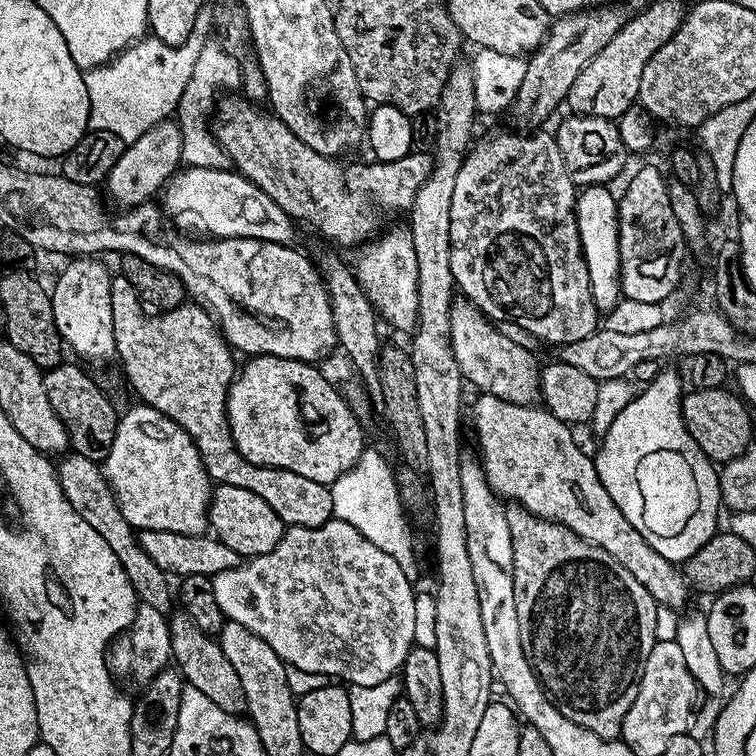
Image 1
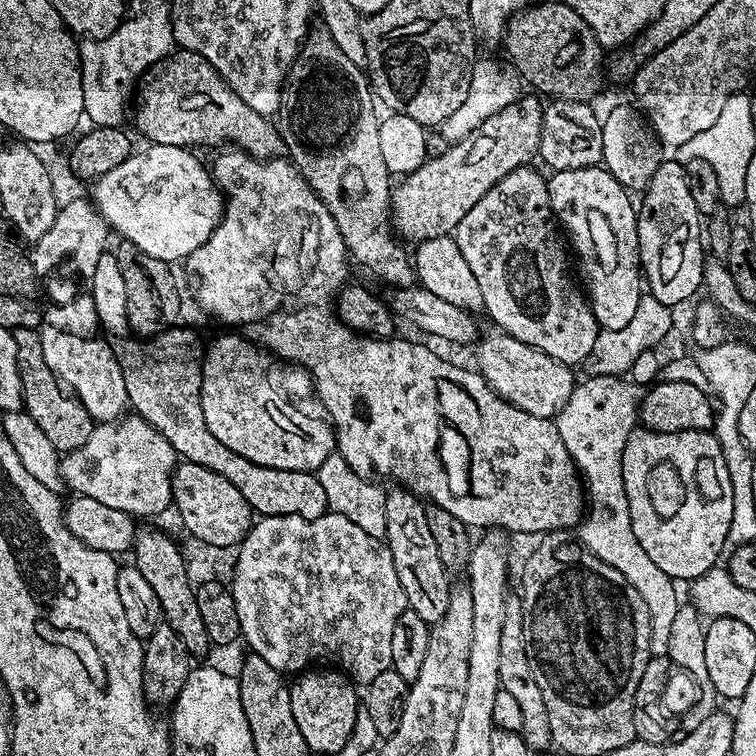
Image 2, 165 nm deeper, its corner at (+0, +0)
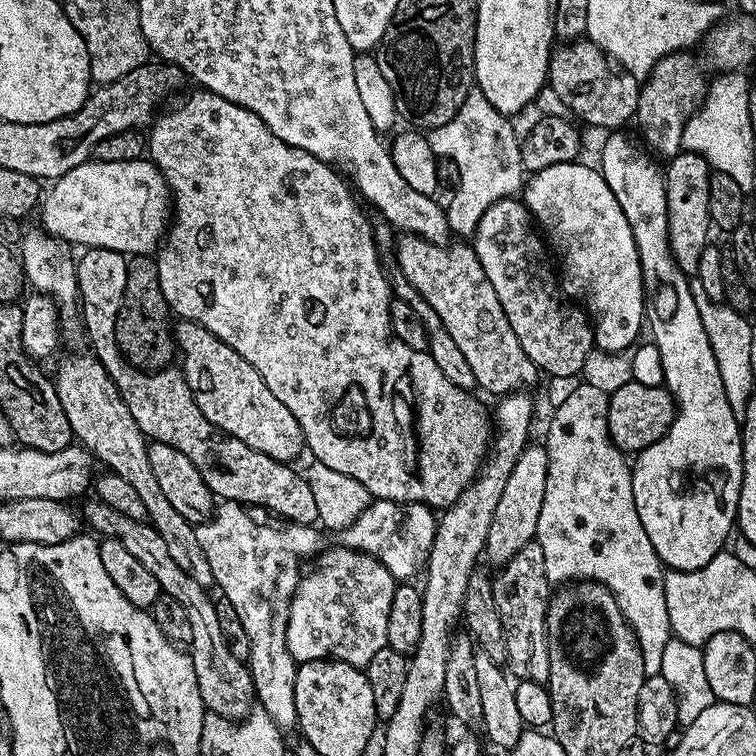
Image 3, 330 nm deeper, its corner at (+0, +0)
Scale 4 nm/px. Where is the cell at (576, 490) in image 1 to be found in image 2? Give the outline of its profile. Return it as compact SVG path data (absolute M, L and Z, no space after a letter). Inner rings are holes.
M225 147L210 161L211 176L224 197L224 214L218 222L210 238L186 259L188 272L196 279L196 300L216 320L229 324L229 329L235 330L246 340L261 349L267 350L273 357L281 356L292 366L299 366L308 373L311 383L316 388L316 396L325 408L327 419L330 421L335 434L335 451L351 466L359 476L371 477L372 471L380 476L389 476L395 482L423 498L428 504L436 504L442 510L450 510L458 522L462 522L469 530L505 530L510 534L515 532L562 532L572 530L581 523L586 512L586 488L576 471L576 463L572 460L570 450L566 450L566 442L562 442L562 434L558 434L555 423L546 418L534 418L534 414L526 414L526 410L518 410L510 402L506 402L495 390L484 381L479 371L460 370L450 366L432 354L422 345L411 345L401 338L377 338L365 336L352 331L347 324L340 321L336 314L334 301L340 295L341 288L349 283L348 276L349 254L346 242L330 214L330 210L320 200L319 194L304 180L302 173L296 171L291 159L273 158L259 160L251 156L243 148Z

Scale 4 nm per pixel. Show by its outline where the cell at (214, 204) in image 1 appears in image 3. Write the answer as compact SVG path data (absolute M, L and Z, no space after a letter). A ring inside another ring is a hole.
M141 158L130 162L102 162L89 160L76 166L69 173L53 181L49 194L43 197L43 229L52 236L63 238L68 243L82 248L104 248L125 256L151 255L161 243L171 215L171 192L164 175L153 162Z

